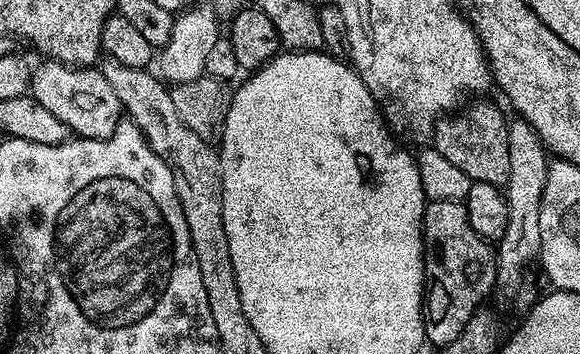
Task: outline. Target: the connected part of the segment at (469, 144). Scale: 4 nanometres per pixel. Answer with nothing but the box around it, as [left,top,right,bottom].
[432,99,510,187]

